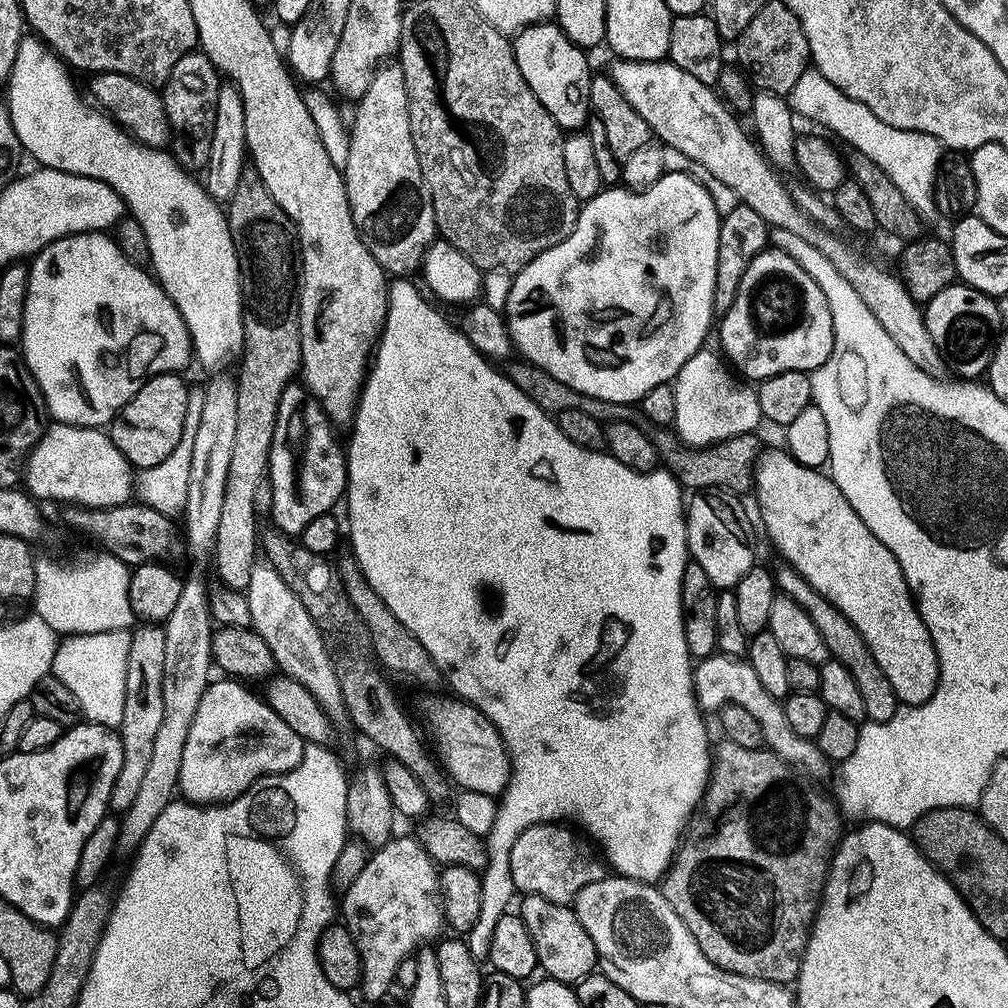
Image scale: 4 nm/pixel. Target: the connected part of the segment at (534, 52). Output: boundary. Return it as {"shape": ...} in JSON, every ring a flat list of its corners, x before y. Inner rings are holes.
{"shape":[[555,22,531,24,528,28,515,33,512,40,514,58,518,62,518,70,522,70,522,78,526,78,526,86,534,90,534,98,546,106,550,118,561,130,580,130,585,127,585,113,580,113,582,90,587,90,592,81,593,69,588,69,585,49,580,48,560,29]]}

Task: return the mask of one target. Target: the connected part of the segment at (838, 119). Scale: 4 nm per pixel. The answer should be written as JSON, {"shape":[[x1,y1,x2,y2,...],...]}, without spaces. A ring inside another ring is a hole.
{"shape":[[815,66,806,68,786,99,797,117,805,116,816,124,825,124,837,141,845,140,849,149,866,154,866,158,870,158,893,180,908,205,917,213,933,211,936,177,942,167,942,146,933,136,886,126,886,122,862,106,862,102,854,102,854,98,842,94,834,82,826,82]]}

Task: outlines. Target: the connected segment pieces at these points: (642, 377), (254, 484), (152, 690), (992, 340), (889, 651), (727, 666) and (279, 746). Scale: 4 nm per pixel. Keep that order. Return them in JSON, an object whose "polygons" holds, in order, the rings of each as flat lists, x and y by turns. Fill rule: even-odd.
{"polygons":[[[665,171,662,176,654,181,648,187,643,187,639,190,633,190,627,186,608,186,596,193,594,196,589,196,583,201,584,204,580,208,580,213,576,216,576,225,572,228,572,233,565,240,560,240,556,245,545,247,542,254,538,254,538,258,531,260,525,268,515,273,511,277,512,285,508,288,508,297,502,303,502,312,508,321,508,334,512,338,512,342,517,353,521,352,523,359,527,361,533,368,540,369,545,377,553,376,560,384,565,384,568,388,573,388,576,392,581,392,584,396,593,396,596,400,605,400,608,404,632,404,640,402,644,396,650,394,655,387,662,387,676,379,678,370,682,370,682,366,687,359,690,358,696,351,705,347,708,336,708,331,713,331,714,328,714,286,716,285,716,267,718,266,718,234,720,233,720,218,722,215,721,209,716,209,716,200,699,184,694,178,695,175,687,172,670,172]],[[242,186,236,192,236,199,232,207,227,209,226,215,228,217,228,229,236,247,236,257,240,263,240,293,244,296,244,347,242,355,239,357,239,360,241,359,240,377,234,380,235,394,238,400,238,414,236,415,236,425,234,426,234,451,230,453,230,470,228,471,228,481,226,482,226,490,222,498,222,518,218,522,218,534,216,535,214,553,216,552,216,572,220,575,219,583,223,587,233,590,244,590,247,589,250,582,250,574,258,560,258,557,256,557,256,548,258,552,258,532,256,536,255,500,256,495,260,492,260,480,262,484,262,477,268,471,268,455,270,454,270,446,272,445,274,430,276,429,278,402,282,398,282,390,286,390,286,386,293,383,295,376,292,375,297,375,300,372,300,301,298,299,300,276,298,275,298,241,294,235,292,220,284,212,277,209,275,202,270,198,270,194,266,189,263,186,256,186,256,189,251,192,248,186]],[[140,626,131,633,132,641,128,651,128,665,126,666,126,694,122,706,122,722,118,729,118,735,122,742,122,762,124,769,118,774,116,781,112,783,110,804,117,808,117,813,127,812,134,802,138,792,138,786,142,782,142,774,146,774,146,766,150,762,150,754,154,754,154,737,158,729,162,727,162,678,164,677,164,630,160,626]],[[953,282,934,298,926,301,922,308,926,330,932,344,944,357,961,372,964,378,980,378,988,371,988,362,996,349,996,342,1005,327,1000,317,996,300,985,292,974,290,963,282]],[[787,451,767,452,759,457,758,467,754,472,754,493,756,492,756,500,760,503,760,516,764,519,764,528,768,531,769,538,788,559,785,561,803,576,804,581,828,599,860,631,876,665,882,670,882,674,886,674,890,686,895,690,897,701,908,706,924,704,936,690,940,665,936,662,932,636,920,617,920,610,914,603,912,593,908,591,908,583,894,554,886,550,886,546,882,546,882,542,874,538,866,522,858,518,831,475,802,466]],[[723,654,703,657,694,668,694,700,703,711,705,708,708,712,713,711,712,713,723,708,725,704,737,704,750,710,750,714,758,718,758,726,762,726,764,744,777,756,782,757,787,764,797,769,805,768,805,770,800,769,805,773,820,772,824,767,829,767,828,757,821,754,815,740,808,740,804,736,794,734,790,722,786,722,783,703,770,694,766,694,766,690,762,688,762,682,758,682,758,674,754,674,747,659]],[[235,678,213,679,208,689,202,694,202,702,198,702,198,710,194,714,194,722,190,726,190,734,182,750,182,766,180,767,179,791,184,791,183,799,197,806,219,806,227,801,235,800,241,792,248,791,253,784,266,776,278,776,297,768,304,757,306,742,274,710,267,699,255,696,251,687,245,686]]]}

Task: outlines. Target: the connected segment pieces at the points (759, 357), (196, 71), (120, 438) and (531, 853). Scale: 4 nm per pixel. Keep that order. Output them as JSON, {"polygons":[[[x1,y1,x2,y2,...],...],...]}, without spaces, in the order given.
{"polygons":[[[772,246,772,292,764,278,750,284,750,308,770,308,772,310,772,314,750,314,752,330,770,332,770,340,758,340,752,334,752,340,748,338,748,344,744,344,740,330,736,330,738,314,722,314,719,317,718,332,720,328,721,344,719,347,723,355,734,365,735,371,745,372,749,376,747,377,749,381,759,382,766,379,767,376,783,372,811,374,817,368,825,367,832,357,834,326,830,306,826,302,823,283,819,279,816,281,816,276,809,271,790,290,790,280,796,278,804,267,805,265,801,261,796,261,790,253]],[[193,50,175,63,167,82,162,86,161,96,171,124,174,145,176,144,175,147,173,145,172,153,185,168,207,163,207,142,212,137,214,120,217,117,221,83,221,75,208,56,199,50]],[[175,372,152,374,141,383,110,425,114,446,128,459,133,469,143,470,158,466,178,446,183,434,186,412,190,403,183,375]],[[545,822,531,824,519,832,510,851,510,873,517,893,541,896,555,904,568,904,577,899,584,886,606,875,605,861,592,853,593,845,587,839,579,840,564,827,568,826]]]}

